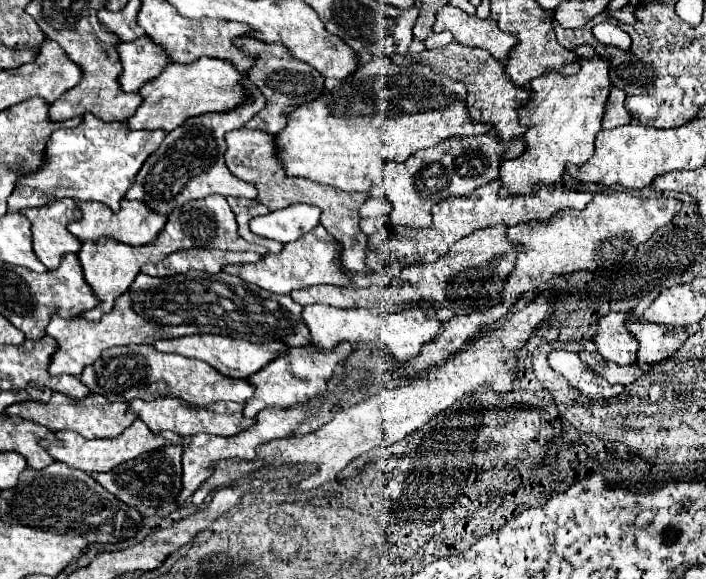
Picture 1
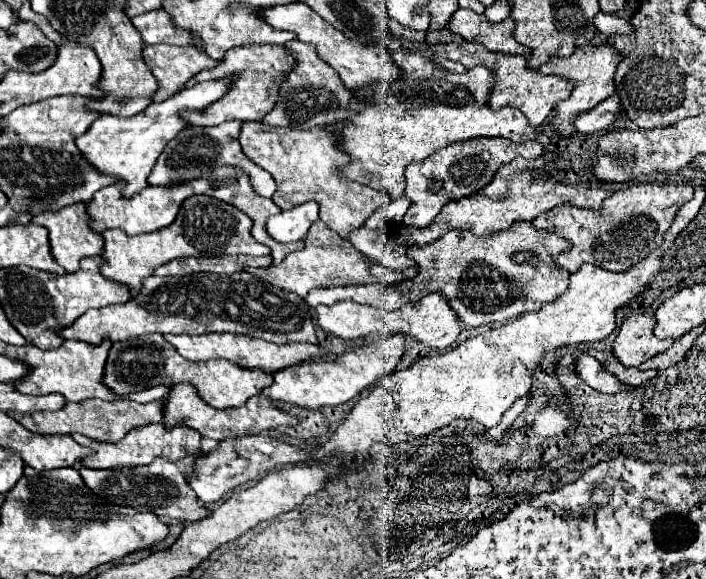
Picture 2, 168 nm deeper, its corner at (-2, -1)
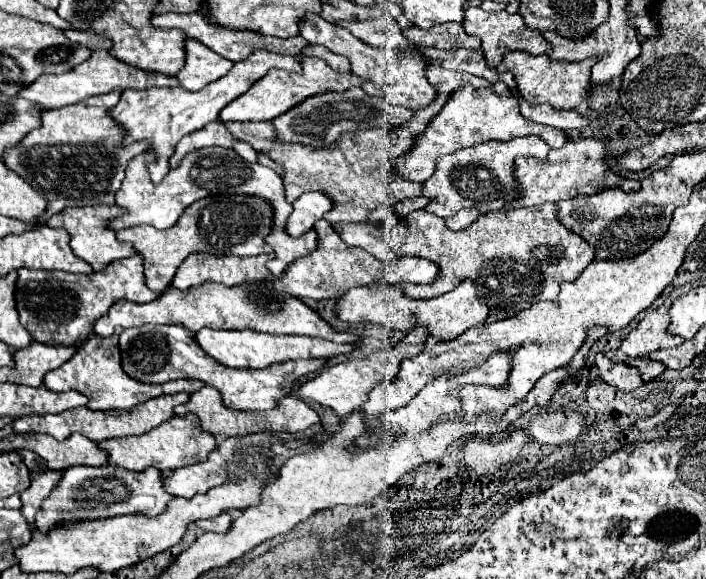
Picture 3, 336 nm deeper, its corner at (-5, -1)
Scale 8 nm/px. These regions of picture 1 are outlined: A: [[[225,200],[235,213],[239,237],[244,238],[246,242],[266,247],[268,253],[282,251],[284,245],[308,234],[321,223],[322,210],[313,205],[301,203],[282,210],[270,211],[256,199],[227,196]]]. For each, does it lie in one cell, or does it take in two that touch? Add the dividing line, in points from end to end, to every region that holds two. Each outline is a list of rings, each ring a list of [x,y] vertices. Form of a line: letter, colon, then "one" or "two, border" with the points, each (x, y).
A: two, border (270, 211), (252, 218), (249, 221), (249, 227), (256, 234), (274, 239), (282, 246)

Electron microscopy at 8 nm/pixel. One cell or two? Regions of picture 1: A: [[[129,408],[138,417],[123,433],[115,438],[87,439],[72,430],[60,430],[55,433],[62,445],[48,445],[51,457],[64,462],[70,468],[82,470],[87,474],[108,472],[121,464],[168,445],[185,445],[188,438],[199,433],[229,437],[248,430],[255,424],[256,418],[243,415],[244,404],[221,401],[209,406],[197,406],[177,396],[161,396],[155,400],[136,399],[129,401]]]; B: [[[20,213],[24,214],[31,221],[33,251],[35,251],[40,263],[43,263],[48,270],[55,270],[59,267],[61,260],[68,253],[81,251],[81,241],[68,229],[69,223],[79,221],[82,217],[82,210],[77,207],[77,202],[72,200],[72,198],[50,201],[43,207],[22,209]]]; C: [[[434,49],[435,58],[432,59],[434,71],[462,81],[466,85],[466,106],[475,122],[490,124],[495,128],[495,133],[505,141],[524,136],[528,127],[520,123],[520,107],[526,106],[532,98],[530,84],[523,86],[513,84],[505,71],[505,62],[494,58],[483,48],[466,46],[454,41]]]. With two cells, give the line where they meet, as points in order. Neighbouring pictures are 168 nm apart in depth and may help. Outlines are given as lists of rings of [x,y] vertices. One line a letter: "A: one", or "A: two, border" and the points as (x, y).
A: two, border (138, 416), (155, 433), (169, 431), (181, 434), (187, 438)
B: one
C: one

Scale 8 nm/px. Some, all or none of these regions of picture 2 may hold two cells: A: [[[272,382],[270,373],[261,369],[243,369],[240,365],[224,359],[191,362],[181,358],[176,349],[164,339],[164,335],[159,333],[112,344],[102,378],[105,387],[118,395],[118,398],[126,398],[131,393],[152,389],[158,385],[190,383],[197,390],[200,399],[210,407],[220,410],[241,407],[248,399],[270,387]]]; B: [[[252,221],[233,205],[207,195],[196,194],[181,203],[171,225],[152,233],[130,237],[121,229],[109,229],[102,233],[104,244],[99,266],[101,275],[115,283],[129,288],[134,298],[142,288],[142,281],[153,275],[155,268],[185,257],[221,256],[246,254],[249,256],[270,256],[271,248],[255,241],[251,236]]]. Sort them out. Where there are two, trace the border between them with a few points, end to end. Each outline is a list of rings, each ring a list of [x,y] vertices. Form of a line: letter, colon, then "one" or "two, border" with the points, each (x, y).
A: one
B: one

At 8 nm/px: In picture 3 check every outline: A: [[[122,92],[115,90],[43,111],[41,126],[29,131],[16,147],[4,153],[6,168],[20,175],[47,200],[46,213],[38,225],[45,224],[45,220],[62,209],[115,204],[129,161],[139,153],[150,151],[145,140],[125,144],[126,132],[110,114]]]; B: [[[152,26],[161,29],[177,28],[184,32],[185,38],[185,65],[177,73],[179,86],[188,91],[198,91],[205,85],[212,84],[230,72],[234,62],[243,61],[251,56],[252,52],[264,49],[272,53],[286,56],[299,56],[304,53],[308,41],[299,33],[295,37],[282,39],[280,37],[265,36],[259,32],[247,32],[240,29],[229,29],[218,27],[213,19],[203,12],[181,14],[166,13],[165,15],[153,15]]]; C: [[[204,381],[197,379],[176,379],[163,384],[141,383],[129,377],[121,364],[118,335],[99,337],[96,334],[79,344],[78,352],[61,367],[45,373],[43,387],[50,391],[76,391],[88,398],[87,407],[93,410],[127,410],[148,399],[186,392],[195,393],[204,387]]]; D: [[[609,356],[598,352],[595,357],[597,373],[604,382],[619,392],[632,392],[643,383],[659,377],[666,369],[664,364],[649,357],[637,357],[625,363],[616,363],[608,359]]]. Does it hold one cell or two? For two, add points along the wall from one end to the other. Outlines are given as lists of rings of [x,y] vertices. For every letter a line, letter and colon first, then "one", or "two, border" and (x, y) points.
A: one
B: two, border (188, 39), (198, 40), (206, 47), (233, 62)
C: one
D: two, border (627, 362), (638, 369), (641, 378), (645, 381)

